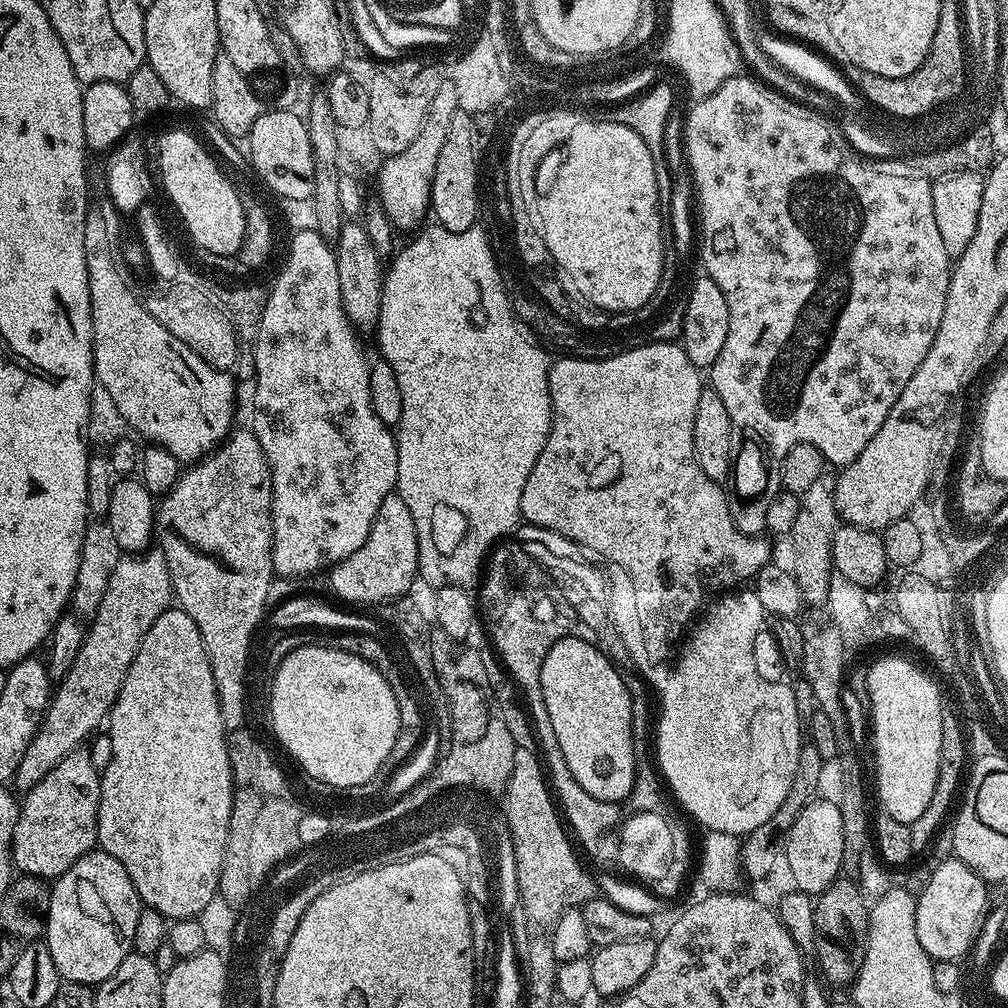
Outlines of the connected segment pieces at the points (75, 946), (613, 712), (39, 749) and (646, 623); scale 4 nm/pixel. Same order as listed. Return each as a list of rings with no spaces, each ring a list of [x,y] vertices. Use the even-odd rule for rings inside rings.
[[[93,850],[78,858],[78,862],[74,862],[66,874],[57,876],[51,890],[46,943],[61,981],[100,985],[106,978],[110,978],[110,974],[114,974],[114,970],[118,970],[118,966],[122,966],[129,952],[133,951],[134,926],[138,926],[142,901],[134,890],[134,882],[130,882],[130,874],[126,874],[118,858],[103,850]]]
[[[561,635],[559,640],[550,646],[549,653],[546,654],[542,668],[546,668],[546,680],[556,680],[556,698],[568,698],[568,726],[570,726],[570,744],[574,744],[574,754],[584,754],[584,780],[590,792],[596,793],[605,799],[616,799],[617,796],[624,795],[628,791],[628,786],[632,779],[632,757],[634,742],[631,736],[631,708],[632,696],[624,684],[624,677],[619,668],[612,664],[607,657],[596,647],[591,639],[583,640],[580,636]]]
[[[145,550],[117,559],[102,594],[102,602],[91,617],[92,629],[90,626],[85,631],[78,656],[53,691],[40,729],[18,762],[14,784],[20,790],[33,788],[42,782],[42,778],[46,778],[46,774],[66,758],[66,754],[77,751],[83,745],[80,743],[84,739],[87,741],[97,731],[95,728],[107,721],[144,635],[173,604],[172,576],[160,551]]]
[[[640,342],[637,345],[637,348],[628,348],[625,352],[617,351],[605,360],[560,358],[557,359],[560,360],[557,364],[555,361],[549,367],[552,429],[546,438],[546,446],[542,446],[542,454],[538,454],[538,462],[534,462],[534,470],[530,470],[530,478],[526,478],[526,486],[522,490],[520,515],[529,524],[554,530],[579,544],[583,549],[590,548],[608,563],[608,580],[612,583],[610,615],[616,624],[618,634],[632,655],[633,665],[639,666],[639,664],[660,664],[668,655],[669,657],[673,655],[677,647],[676,639],[680,635],[681,637],[685,635],[686,629],[693,623],[694,617],[701,611],[705,601],[709,599],[708,592],[716,594],[721,590],[732,590],[743,585],[740,584],[743,580],[751,581],[758,574],[758,570],[762,570],[762,566],[766,566],[773,556],[772,548],[764,541],[763,535],[747,536],[736,529],[728,509],[729,497],[724,497],[724,492],[720,489],[723,487],[717,481],[702,474],[696,461],[696,452],[692,449],[692,423],[694,414],[698,410],[698,398],[702,387],[701,369],[696,368],[694,362],[690,362],[686,350],[679,343]]]

